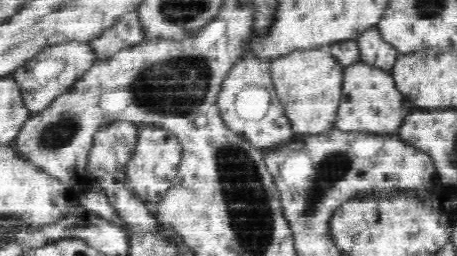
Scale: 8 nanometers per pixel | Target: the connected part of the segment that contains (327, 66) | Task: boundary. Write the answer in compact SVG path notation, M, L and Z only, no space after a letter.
M330 45L296 48L271 59L271 75L285 115L296 134L320 135L335 128L341 103L345 66L333 55Z

